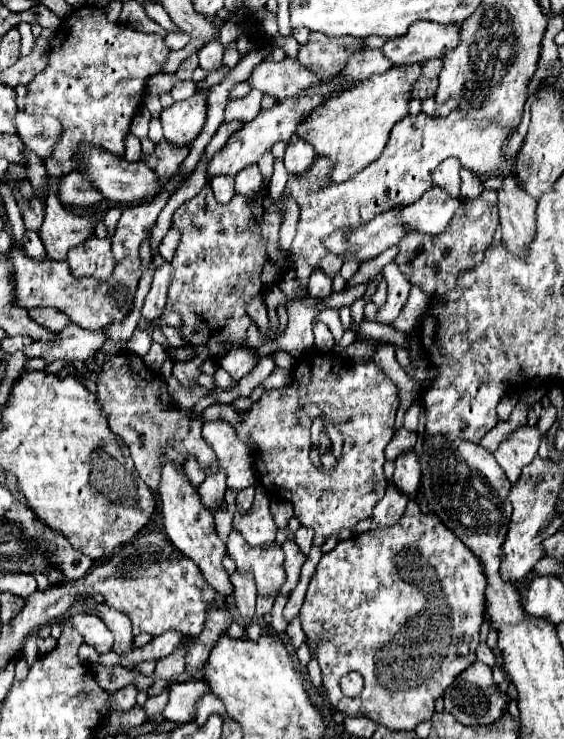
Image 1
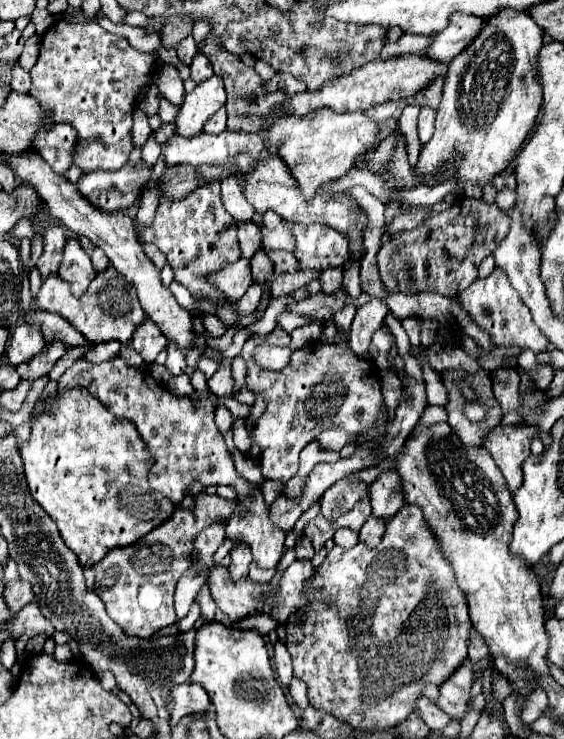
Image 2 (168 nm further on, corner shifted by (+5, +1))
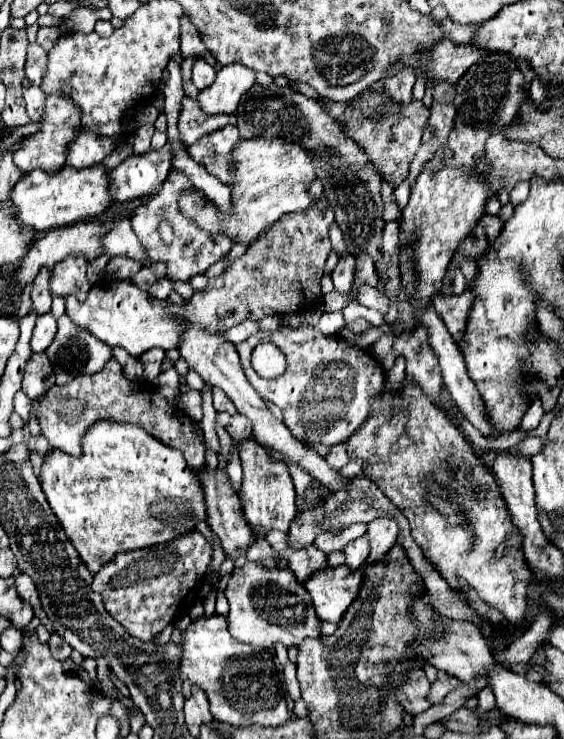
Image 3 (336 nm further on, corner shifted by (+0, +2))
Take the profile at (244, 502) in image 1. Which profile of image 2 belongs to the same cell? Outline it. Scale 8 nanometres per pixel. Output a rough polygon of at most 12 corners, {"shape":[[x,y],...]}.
{"shape":[[198,495],[95,566],[95,592],[127,636],[177,622],[173,592],[197,534],[247,514]]}

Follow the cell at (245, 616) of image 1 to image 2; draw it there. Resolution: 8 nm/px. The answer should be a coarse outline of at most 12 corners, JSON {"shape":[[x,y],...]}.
{"shape":[[245,544],[231,550],[231,580],[249,572],[251,552]]}

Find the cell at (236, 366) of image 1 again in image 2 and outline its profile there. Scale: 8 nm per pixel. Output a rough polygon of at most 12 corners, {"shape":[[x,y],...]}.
{"shape":[[231,358],[209,378],[209,388],[217,396],[233,394]]}

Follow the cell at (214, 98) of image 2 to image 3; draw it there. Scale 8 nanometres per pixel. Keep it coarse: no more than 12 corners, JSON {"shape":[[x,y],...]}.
{"shape":[[226,65],[198,95],[208,115],[236,113],[256,73]]}

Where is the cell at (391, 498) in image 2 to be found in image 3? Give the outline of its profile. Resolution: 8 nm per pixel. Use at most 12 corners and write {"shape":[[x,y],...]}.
{"shape":[[374,519],[368,525],[370,559],[378,563],[396,543],[394,519]]}

